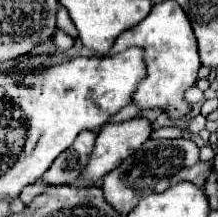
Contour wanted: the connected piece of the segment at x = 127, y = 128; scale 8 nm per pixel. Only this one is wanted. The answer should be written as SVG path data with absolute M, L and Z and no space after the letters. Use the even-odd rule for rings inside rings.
M130 119L124 123L106 123L96 139L92 157L80 175L82 183L98 183L120 161L130 157L150 137L150 123L146 119Z

